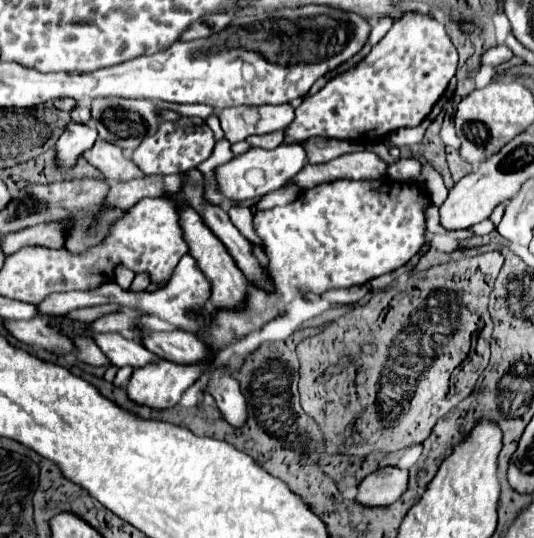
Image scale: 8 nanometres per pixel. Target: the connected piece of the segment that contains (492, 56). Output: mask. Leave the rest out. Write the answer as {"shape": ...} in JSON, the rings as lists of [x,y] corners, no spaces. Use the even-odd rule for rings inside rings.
{"shape":[[[495,45],[495,47],[491,47],[489,51],[485,51],[485,53],[481,55],[481,65],[497,67],[497,65],[509,61],[511,57],[513,57],[513,53],[511,53],[509,47],[505,47],[505,45]]]}

